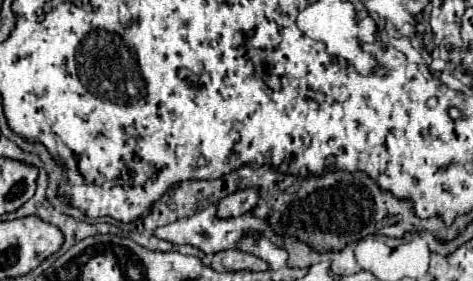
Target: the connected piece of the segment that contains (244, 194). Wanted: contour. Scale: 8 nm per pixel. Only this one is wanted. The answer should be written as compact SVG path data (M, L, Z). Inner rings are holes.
M236 191L236 195L228 195L218 203L216 217L228 219L228 217L244 215L244 213L252 211L252 207L256 205L258 199L260 199L260 195L256 195L256 191Z

